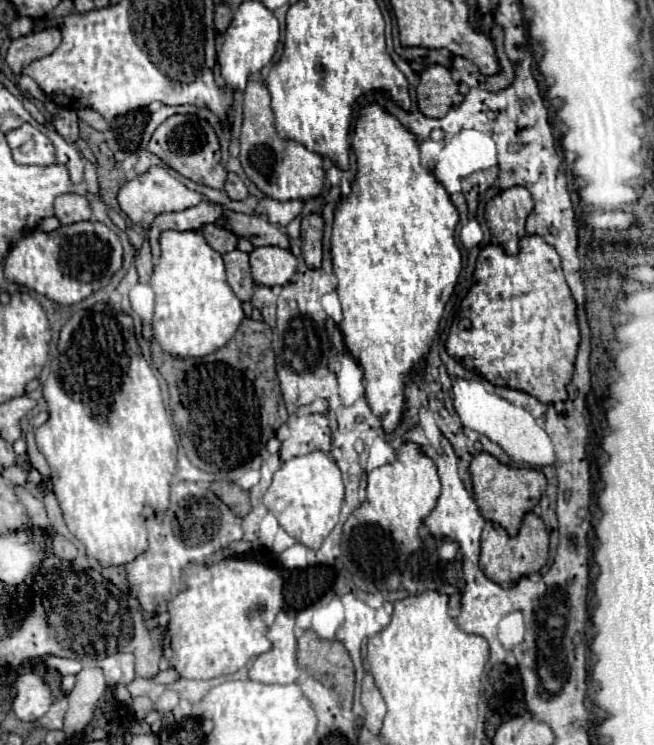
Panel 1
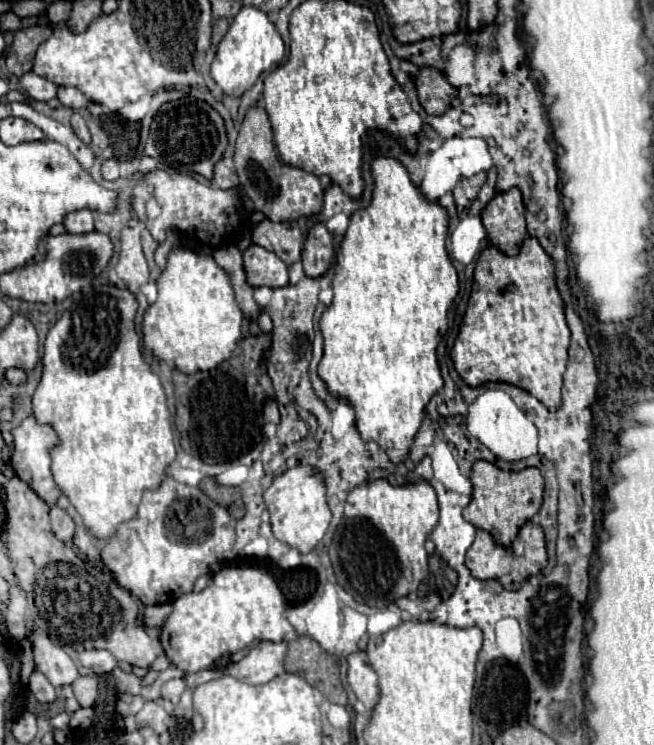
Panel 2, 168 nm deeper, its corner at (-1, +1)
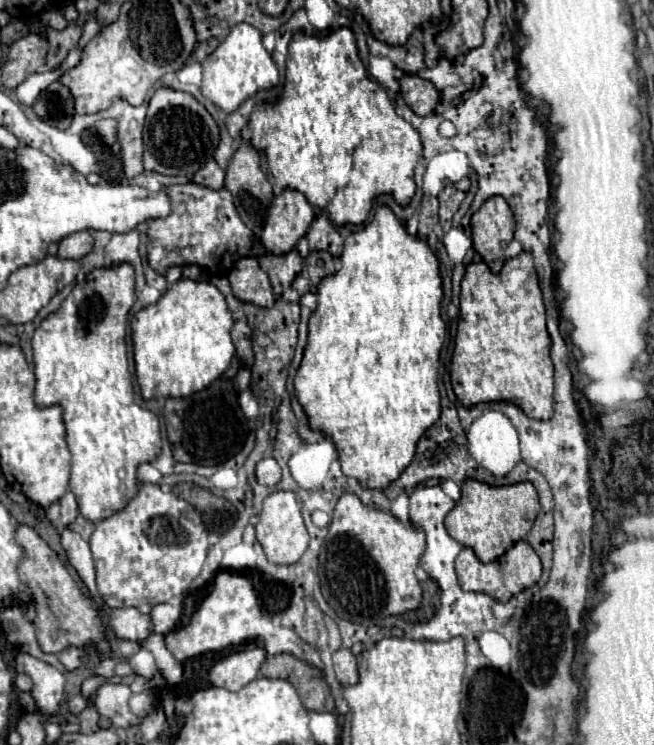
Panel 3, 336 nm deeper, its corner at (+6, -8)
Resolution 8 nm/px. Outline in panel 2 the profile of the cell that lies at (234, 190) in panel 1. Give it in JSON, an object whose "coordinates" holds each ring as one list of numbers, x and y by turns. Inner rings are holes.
{"coordinates":[[218,161,216,167,214,167,214,183,220,187,220,189,232,189,232,187,238,187,238,177,232,169,228,169,224,165,224,161]]}

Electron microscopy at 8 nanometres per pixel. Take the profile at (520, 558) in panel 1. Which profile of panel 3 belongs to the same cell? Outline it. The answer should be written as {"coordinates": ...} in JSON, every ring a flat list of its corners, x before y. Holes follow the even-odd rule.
{"coordinates":[[519,540,515,542,515,546,511,546,501,558,499,564,485,564,481,562,475,552,471,548,463,548,455,560,455,570,457,570,457,578,463,590,475,590,475,592,485,592,489,596,493,596,499,602,507,602,511,596,519,594,521,590,533,586,539,578,541,578,541,562,539,556,535,554,535,550,531,548,529,542]]}

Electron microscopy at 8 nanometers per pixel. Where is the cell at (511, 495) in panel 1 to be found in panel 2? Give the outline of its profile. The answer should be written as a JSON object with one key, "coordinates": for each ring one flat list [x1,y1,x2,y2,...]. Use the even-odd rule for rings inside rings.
{"coordinates":[[476,461,472,467,472,501,464,509,464,519,472,523,476,529,488,531,496,545,508,547,510,541,518,535,518,529,530,521,540,505,542,505,542,493,544,493,544,477,536,467,528,467,524,471,502,471,496,465,488,461]]}

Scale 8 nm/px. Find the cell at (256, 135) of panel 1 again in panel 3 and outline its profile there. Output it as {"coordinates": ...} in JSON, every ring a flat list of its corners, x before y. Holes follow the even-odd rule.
{"coordinates":[[241,140,239,148,229,160,227,172,225,172,225,188,231,190,235,206,243,222,257,234,265,246,265,250,273,254,285,254,295,248,297,240,305,236,307,228,311,226,315,212,309,200,291,188,285,188,281,194,275,194,265,172,261,170,261,154,251,146,249,140]]}

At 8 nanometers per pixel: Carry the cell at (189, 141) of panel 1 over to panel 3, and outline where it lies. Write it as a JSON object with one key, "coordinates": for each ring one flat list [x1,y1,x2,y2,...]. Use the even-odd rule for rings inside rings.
{"coordinates":[[159,88,147,110,145,130,143,130,145,170,159,172,165,176,187,176,193,178,195,172,213,158,219,146,219,128,211,114,201,106,191,94,177,92,171,88]]}

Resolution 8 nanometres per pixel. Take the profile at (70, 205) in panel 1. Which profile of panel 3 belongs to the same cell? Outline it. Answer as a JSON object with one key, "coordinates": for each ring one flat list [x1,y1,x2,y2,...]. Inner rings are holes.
{"coordinates":[[81,230,81,232,75,232,75,234,69,234,67,238,63,238,59,242,59,252,57,256,59,258,83,258,87,252,91,252,93,248,93,238,87,230]]}

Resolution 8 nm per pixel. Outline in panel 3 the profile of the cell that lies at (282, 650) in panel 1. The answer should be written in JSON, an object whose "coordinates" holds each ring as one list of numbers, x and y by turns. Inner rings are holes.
{"coordinates":[[253,648,245,652,233,652,219,660,209,670,209,680,213,686,227,690,241,690,247,682,253,682,259,676,259,668,265,662,265,650]]}

